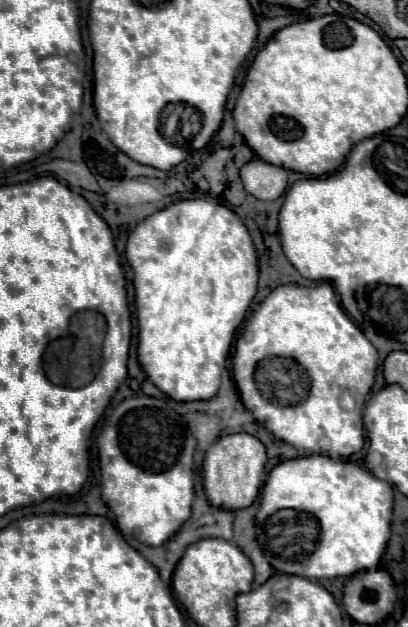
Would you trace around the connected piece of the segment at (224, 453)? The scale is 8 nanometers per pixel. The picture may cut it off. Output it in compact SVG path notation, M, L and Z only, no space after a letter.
M246 432L222 436L216 444L206 450L202 472L204 472L204 492L212 506L226 508L226 510L240 510L248 508L262 486L266 466L266 448L264 444Z

